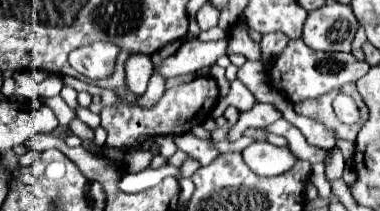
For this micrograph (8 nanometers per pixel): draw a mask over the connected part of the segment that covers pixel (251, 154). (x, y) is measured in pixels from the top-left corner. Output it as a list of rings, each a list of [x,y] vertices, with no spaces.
[[[255,142],[243,150],[245,164],[257,176],[279,176],[297,164],[297,156],[289,148],[279,148],[269,142]]]

